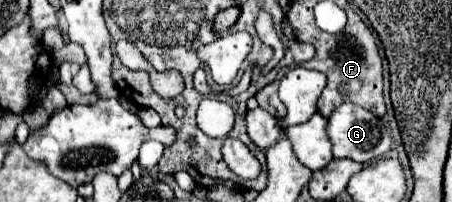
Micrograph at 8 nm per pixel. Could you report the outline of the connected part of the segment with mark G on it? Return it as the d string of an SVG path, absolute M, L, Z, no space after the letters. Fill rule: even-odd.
M343 103L333 111L333 115L329 117L327 135L333 145L333 157L337 157L337 159L347 157L357 163L369 163L373 159L381 159L391 147L389 131L381 123L381 119L375 117L371 111L367 111L359 105L353 105L353 103Z

